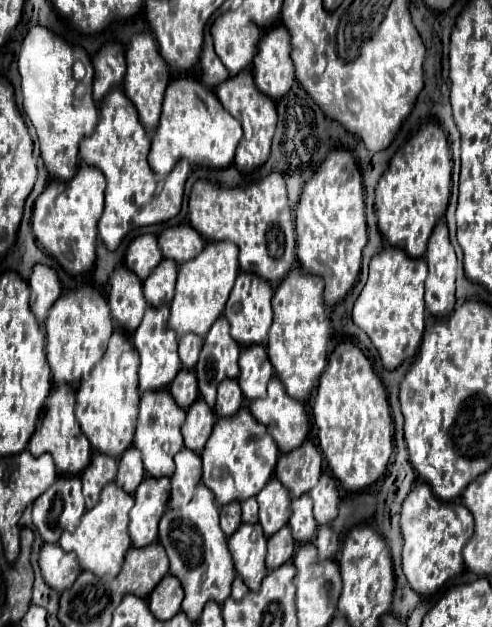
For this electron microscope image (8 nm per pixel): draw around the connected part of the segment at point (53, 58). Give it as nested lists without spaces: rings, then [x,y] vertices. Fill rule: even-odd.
[[[38,25],[32,27],[22,41],[18,69],[22,77],[22,107],[38,131],[44,165],[52,177],[68,181],[78,167],[78,143],[84,135],[94,131],[94,125],[98,125],[98,107],[92,97],[94,69],[90,57],[82,47],[72,47],[48,27]],[[80,59],[86,67],[84,97],[76,97],[78,81],[72,75],[72,65]]]

